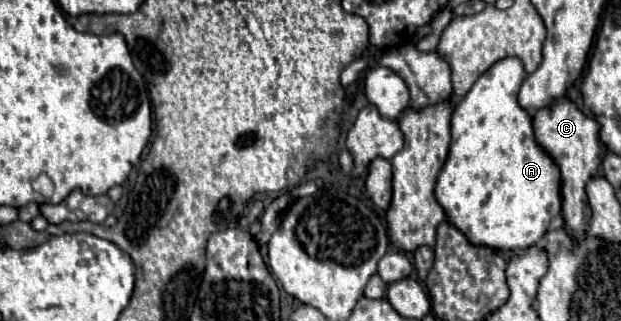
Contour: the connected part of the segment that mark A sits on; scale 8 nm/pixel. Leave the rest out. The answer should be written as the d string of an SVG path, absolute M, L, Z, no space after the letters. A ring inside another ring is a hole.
M518 57L496 61L464 95L452 113L452 143L448 159L436 181L436 199L444 207L448 219L474 245L488 245L502 251L516 251L534 245L546 231L550 221L560 213L560 169L552 157L536 143L532 117L518 103L518 91L526 77Z

